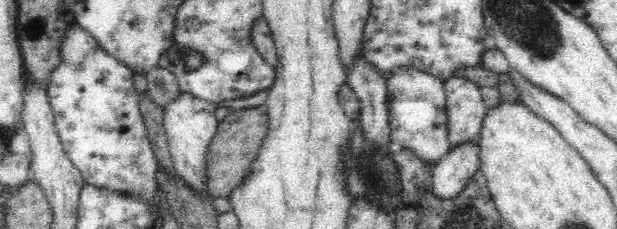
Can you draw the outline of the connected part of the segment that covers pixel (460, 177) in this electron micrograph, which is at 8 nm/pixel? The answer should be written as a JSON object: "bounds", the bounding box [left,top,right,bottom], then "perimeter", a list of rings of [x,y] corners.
{"bounds":[431,136,480,199],"perimeter":[[[479,136],[451,147],[449,153],[431,167],[433,191],[437,197],[451,199],[457,196],[469,179],[480,169],[477,141],[479,141]]]}

